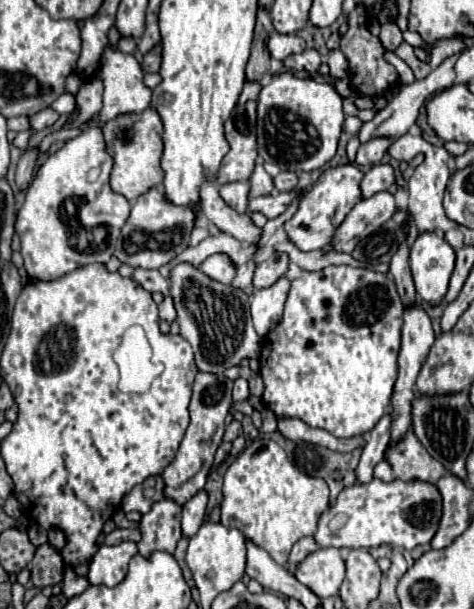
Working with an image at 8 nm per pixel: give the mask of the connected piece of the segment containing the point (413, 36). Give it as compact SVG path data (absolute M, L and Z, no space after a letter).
M409 30L403 32L403 40L413 48L423 48L427 54L431 54L431 46L427 42L423 42L423 38L417 32L409 32Z

